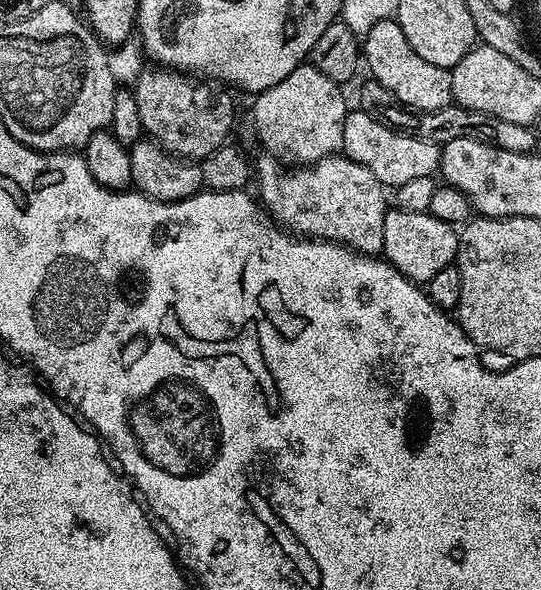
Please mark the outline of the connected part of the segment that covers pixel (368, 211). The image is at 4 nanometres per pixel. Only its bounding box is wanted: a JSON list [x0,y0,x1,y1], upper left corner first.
[255,153,387,257]

